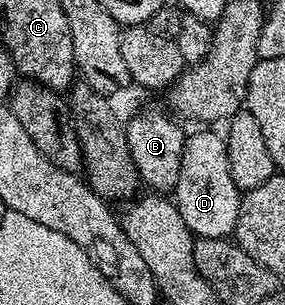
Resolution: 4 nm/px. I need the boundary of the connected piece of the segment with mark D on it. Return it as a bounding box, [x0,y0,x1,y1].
[173,133,241,238]

